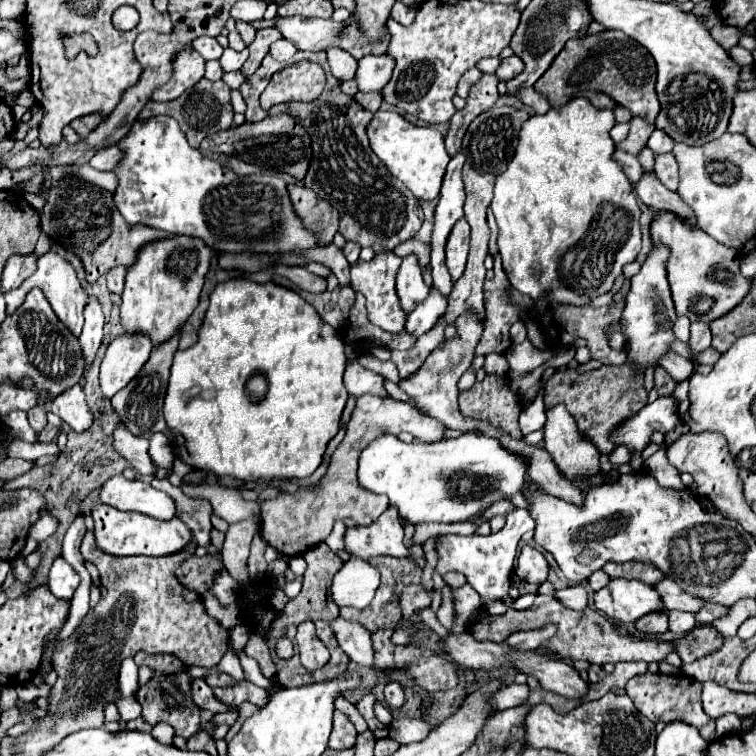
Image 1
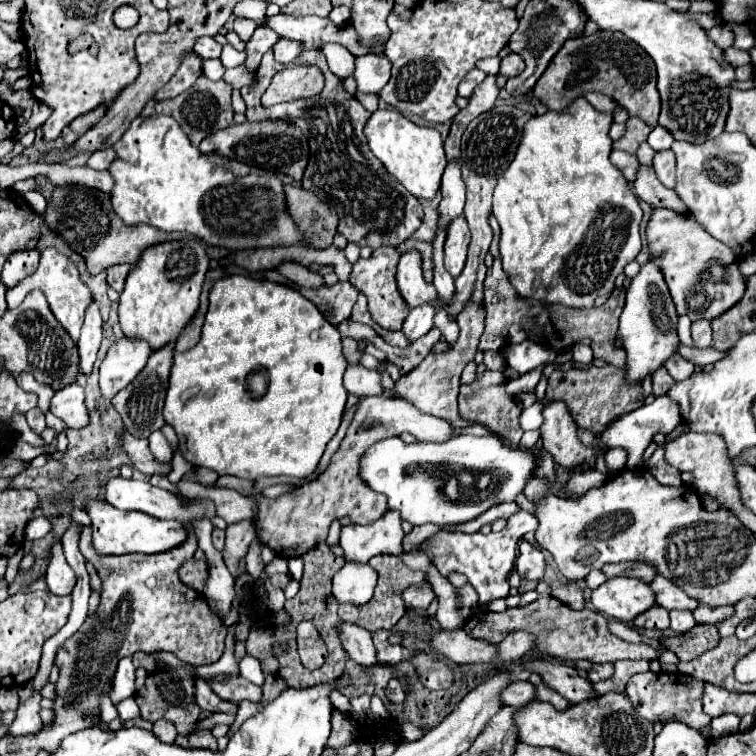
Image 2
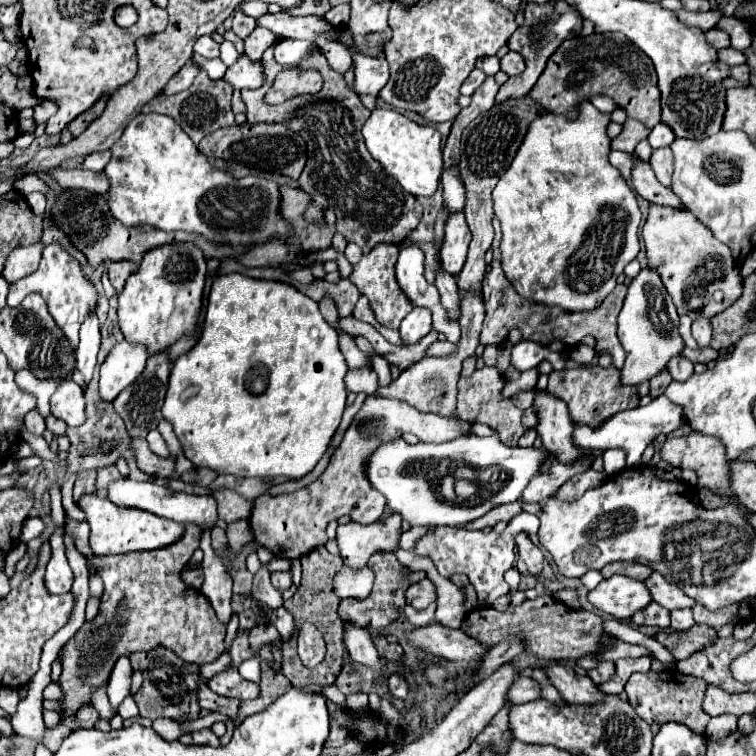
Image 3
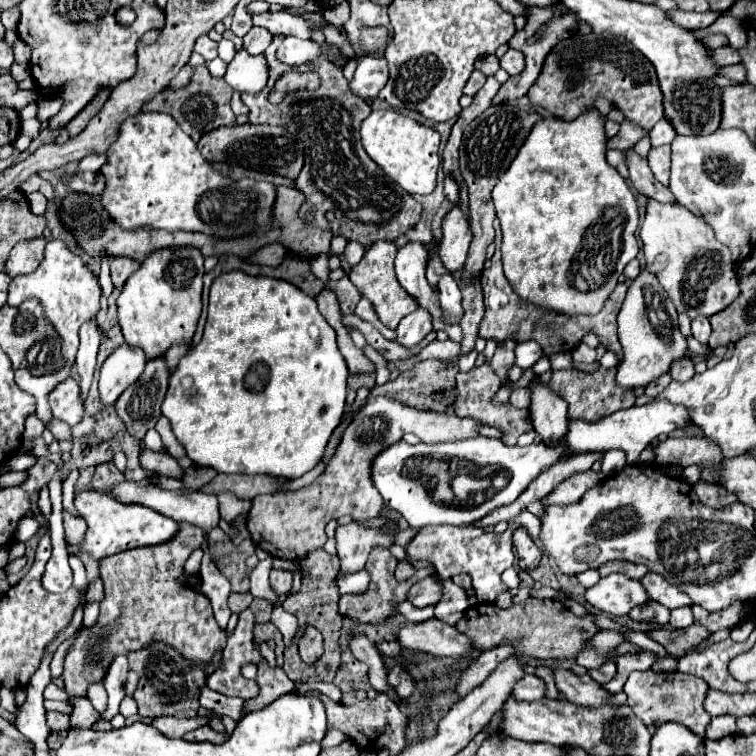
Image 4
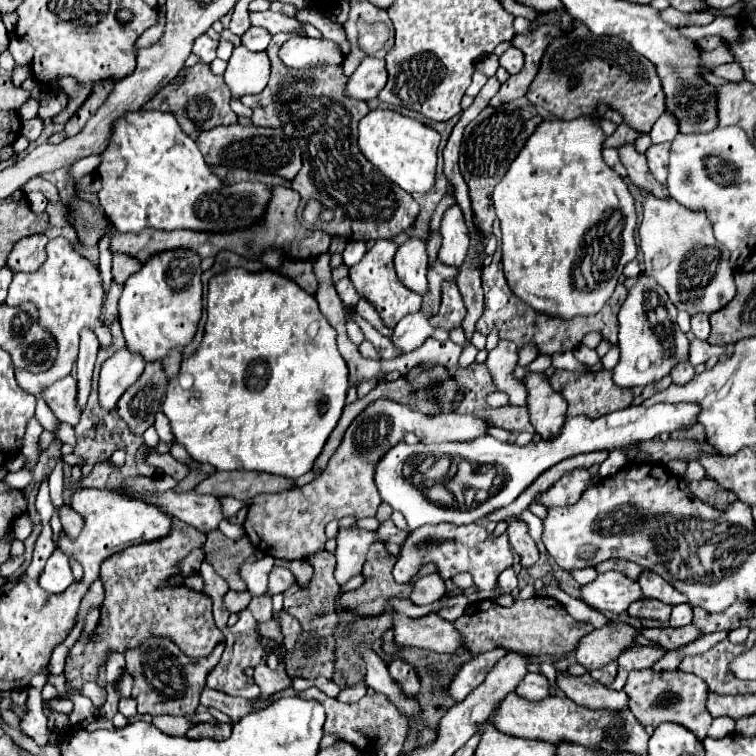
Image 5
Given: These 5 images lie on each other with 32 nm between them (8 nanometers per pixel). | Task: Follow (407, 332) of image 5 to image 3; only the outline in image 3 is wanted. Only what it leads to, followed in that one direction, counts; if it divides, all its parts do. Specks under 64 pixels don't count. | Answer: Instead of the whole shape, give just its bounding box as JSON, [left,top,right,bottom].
[398,308,432,344]

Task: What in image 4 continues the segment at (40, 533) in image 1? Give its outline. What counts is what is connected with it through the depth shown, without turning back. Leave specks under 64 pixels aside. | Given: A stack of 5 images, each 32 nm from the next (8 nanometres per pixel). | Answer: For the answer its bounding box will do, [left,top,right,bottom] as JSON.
[15,516,42,542]

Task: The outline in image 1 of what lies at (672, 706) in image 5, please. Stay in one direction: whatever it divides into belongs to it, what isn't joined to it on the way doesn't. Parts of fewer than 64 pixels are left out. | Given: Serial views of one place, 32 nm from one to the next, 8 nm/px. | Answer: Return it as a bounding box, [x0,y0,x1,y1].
[626,674,710,728]

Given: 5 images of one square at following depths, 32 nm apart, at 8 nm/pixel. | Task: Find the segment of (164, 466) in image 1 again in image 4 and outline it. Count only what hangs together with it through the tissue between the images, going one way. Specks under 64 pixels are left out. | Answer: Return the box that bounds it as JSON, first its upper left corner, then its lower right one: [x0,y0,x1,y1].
[144,428,164,452]

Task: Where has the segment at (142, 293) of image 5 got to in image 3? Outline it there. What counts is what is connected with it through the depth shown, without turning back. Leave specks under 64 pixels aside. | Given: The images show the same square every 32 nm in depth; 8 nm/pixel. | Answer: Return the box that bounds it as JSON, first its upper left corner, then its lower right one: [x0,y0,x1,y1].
[118,244,206,356]

